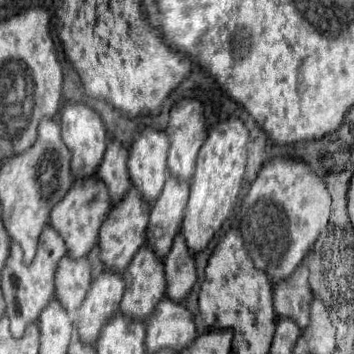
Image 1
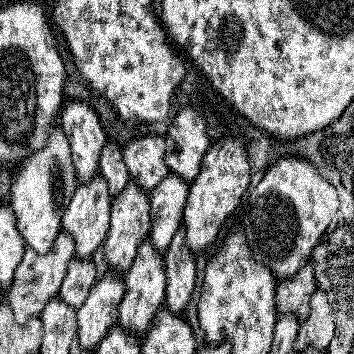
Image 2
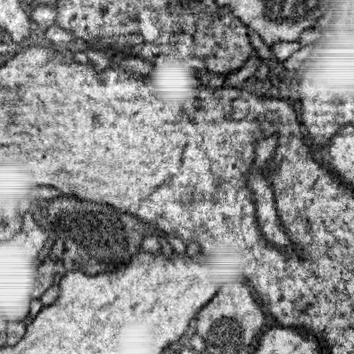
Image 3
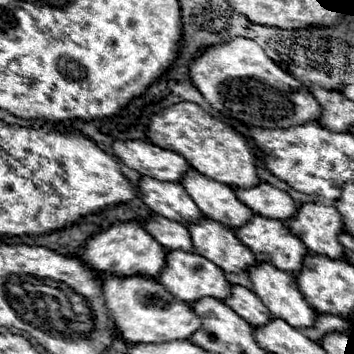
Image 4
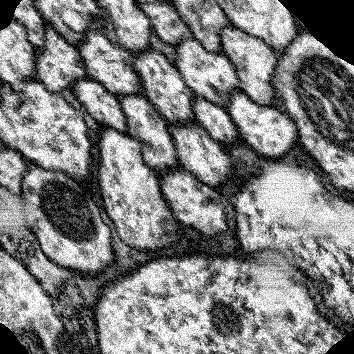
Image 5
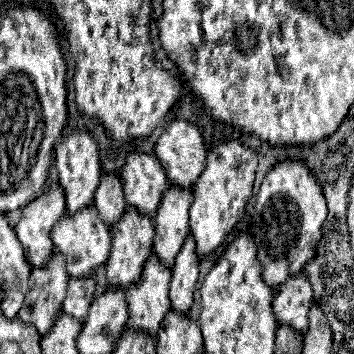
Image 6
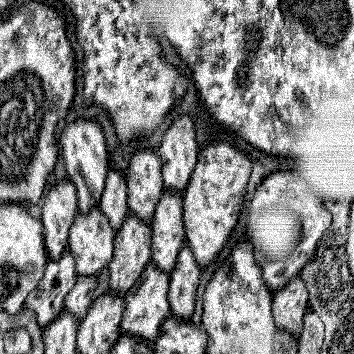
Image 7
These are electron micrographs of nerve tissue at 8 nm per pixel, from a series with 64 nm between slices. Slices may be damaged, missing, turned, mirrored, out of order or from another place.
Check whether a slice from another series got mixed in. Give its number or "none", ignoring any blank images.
3

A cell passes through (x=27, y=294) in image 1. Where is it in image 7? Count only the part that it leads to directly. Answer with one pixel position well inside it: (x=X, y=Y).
(x=48, y=301)

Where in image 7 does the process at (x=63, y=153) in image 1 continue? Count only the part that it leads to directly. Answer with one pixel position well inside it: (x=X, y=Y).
(x=61, y=205)

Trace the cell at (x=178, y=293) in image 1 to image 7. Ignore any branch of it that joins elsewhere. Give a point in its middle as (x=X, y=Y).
(x=185, y=278)

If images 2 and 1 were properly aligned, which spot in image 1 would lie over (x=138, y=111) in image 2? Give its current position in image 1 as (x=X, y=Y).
(x=141, y=111)

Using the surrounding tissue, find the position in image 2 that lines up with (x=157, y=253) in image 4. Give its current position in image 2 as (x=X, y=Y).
(x=93, y=171)

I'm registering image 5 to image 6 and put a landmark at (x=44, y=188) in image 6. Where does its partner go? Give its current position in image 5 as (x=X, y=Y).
(x=272, y=92)

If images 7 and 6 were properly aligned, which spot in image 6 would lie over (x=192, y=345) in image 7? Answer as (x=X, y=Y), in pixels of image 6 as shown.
(x=190, y=343)

